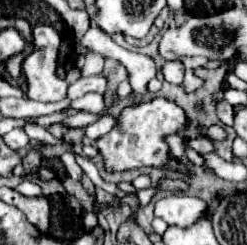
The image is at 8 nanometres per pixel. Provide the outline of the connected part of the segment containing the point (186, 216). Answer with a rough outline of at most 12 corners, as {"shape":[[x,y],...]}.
{"shape":[[169,195],[157,201],[155,215],[185,229],[209,217],[197,197]]}

